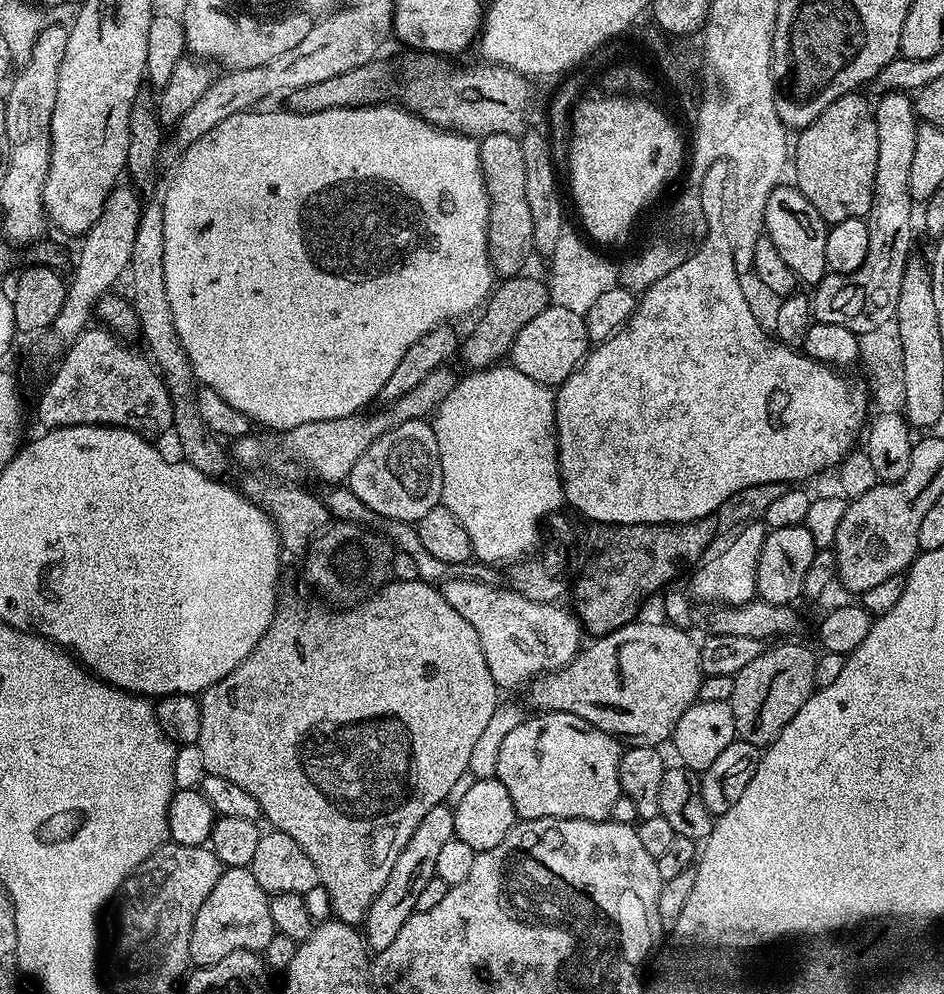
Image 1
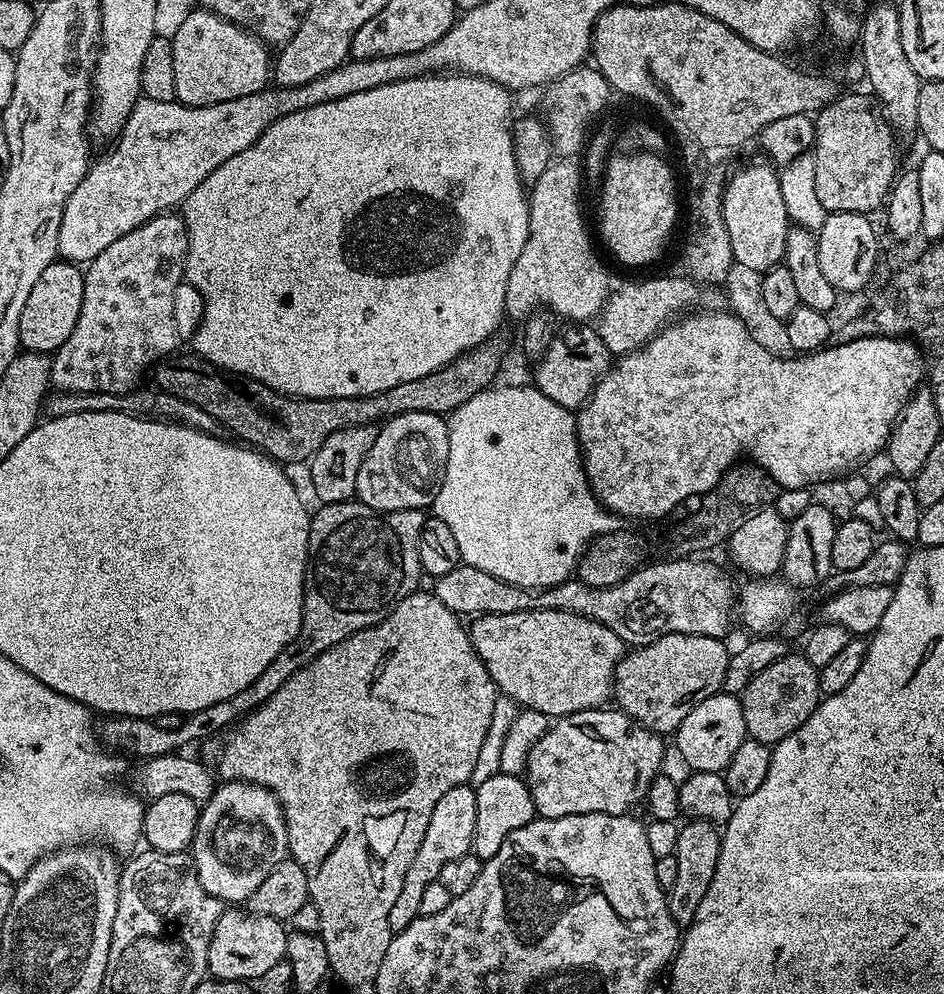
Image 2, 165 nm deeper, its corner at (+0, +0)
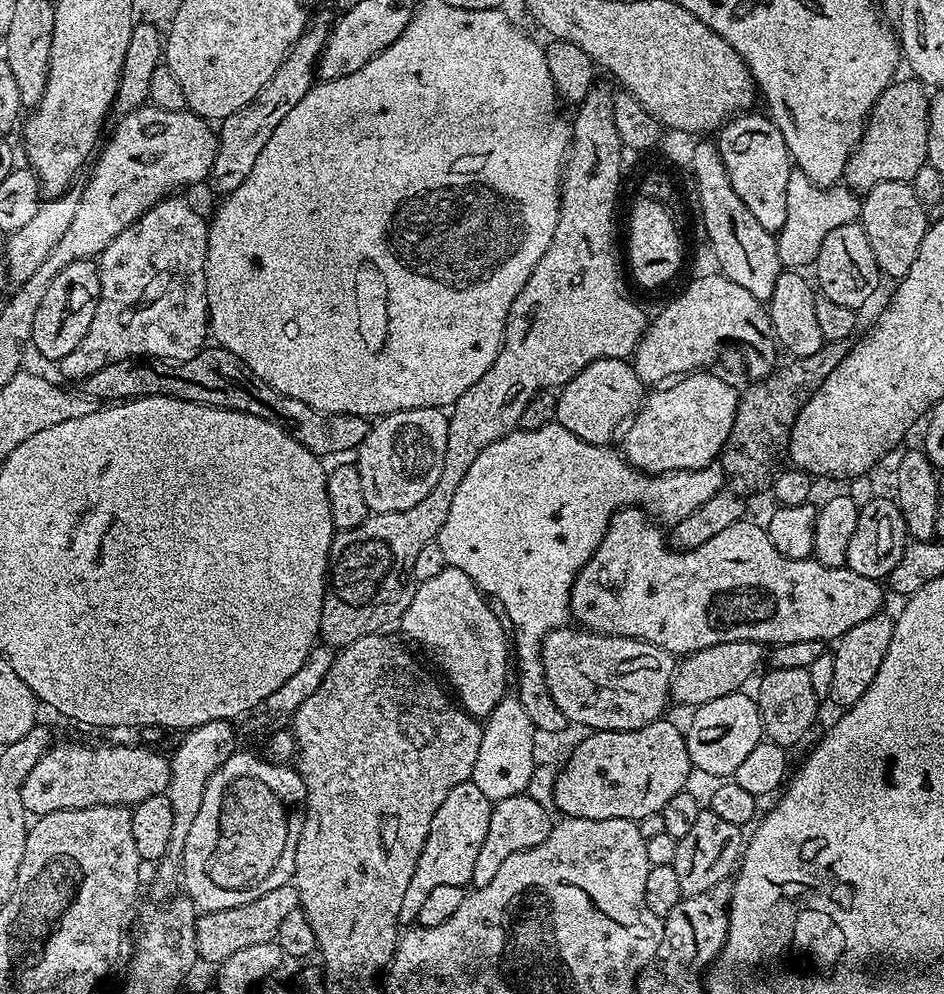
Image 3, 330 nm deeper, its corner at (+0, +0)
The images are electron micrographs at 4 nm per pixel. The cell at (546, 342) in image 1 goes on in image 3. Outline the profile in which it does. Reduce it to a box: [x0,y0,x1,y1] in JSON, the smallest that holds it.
[555,358,645,445]

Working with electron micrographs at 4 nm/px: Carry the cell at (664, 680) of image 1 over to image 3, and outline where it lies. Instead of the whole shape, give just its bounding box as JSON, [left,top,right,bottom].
[671,640,766,706]

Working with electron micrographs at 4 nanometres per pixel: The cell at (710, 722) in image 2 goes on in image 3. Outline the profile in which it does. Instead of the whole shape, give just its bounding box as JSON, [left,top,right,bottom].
[686,690,764,778]

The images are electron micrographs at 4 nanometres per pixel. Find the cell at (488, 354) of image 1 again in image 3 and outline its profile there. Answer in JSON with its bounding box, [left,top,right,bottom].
[82,346,370,458]

